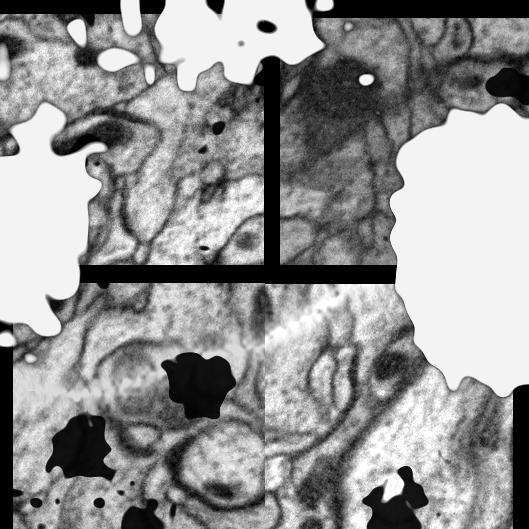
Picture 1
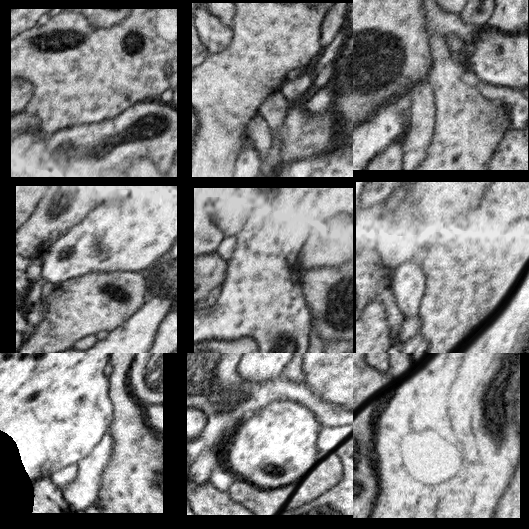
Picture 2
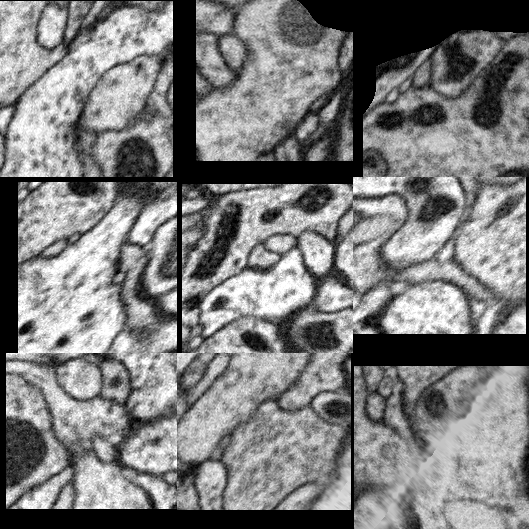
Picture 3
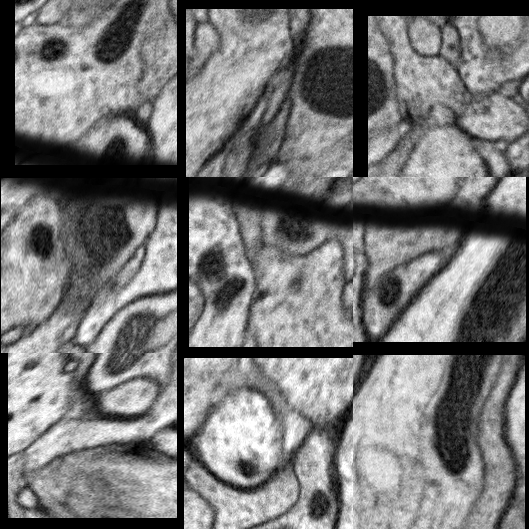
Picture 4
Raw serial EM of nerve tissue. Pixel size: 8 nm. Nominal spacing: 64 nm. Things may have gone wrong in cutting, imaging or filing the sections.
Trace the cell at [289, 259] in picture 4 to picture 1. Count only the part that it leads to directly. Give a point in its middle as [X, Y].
[269, 389]

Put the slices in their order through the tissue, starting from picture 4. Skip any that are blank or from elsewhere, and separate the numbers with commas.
4, 3, 2, 1

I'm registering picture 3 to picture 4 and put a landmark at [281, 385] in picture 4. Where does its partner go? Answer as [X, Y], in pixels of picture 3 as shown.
[480, 280]

